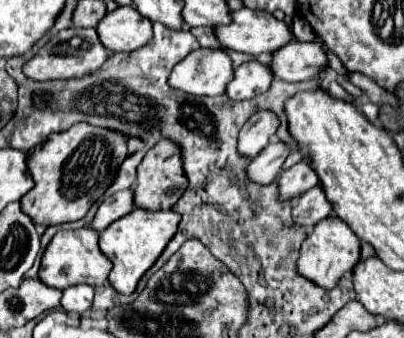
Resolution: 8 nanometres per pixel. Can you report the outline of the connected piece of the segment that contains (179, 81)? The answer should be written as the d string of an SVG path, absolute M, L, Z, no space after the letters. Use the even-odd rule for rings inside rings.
M201 47L179 61L169 85L191 95L221 95L233 75L233 61L225 49Z

